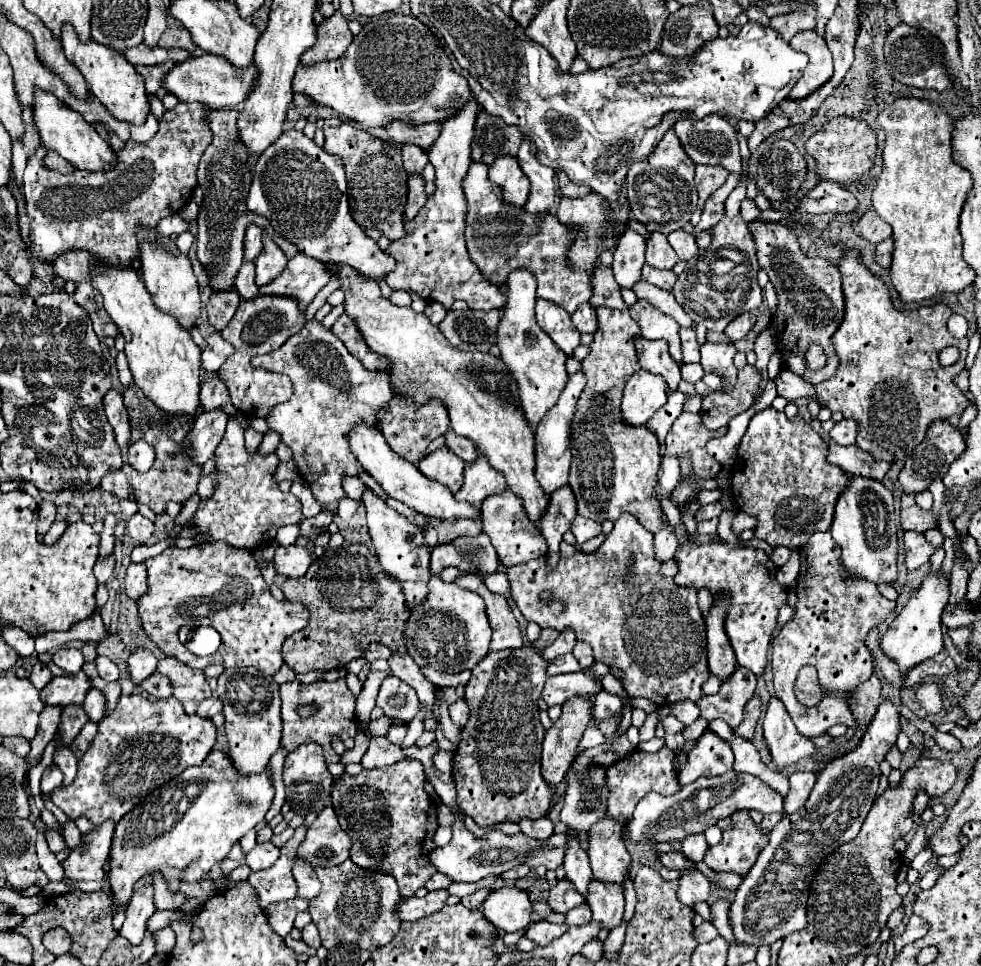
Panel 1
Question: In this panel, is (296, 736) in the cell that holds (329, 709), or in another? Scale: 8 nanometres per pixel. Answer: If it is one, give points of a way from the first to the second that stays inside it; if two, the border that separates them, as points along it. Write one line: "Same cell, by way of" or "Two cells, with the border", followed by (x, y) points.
Same cell, by way of (317, 719)

